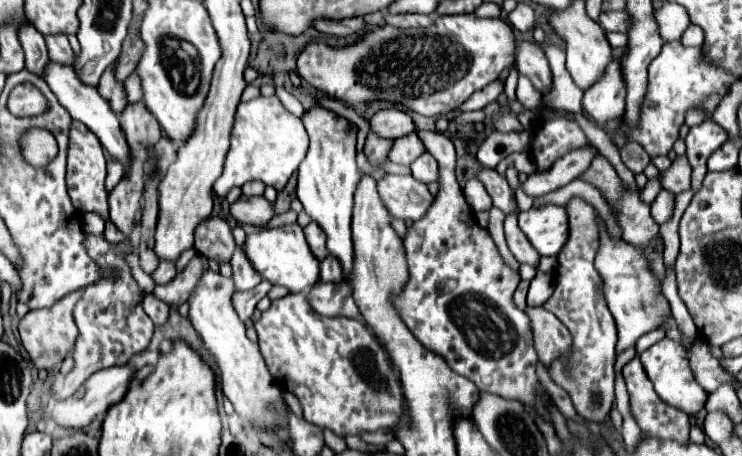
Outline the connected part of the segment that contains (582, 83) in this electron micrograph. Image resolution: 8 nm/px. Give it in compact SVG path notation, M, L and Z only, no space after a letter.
M574 3L572 9L568 7L568 11L550 11L550 25L564 39L564 45L566 45L566 69L568 69L572 81L582 91L590 89L594 83L598 83L604 77L608 63L612 61L612 47L606 41L604 31L600 31L600 25L586 15L584 3Z

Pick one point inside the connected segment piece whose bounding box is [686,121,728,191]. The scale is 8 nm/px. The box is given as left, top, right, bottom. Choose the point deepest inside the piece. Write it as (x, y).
(702, 140)

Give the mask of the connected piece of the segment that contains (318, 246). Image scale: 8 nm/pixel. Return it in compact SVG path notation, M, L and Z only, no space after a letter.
M314 221L306 227L306 241L310 245L312 255L316 255L318 261L324 259L324 257L328 257L328 251L326 251L326 235L324 235L324 231Z

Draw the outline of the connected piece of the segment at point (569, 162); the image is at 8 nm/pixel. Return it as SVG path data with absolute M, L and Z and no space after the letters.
M588 145L584 151L570 151L568 155L564 155L564 159L558 159L548 171L534 171L532 175L528 175L528 179L522 183L522 191L536 199L568 185L590 167L592 155L596 155L596 149L592 145Z

